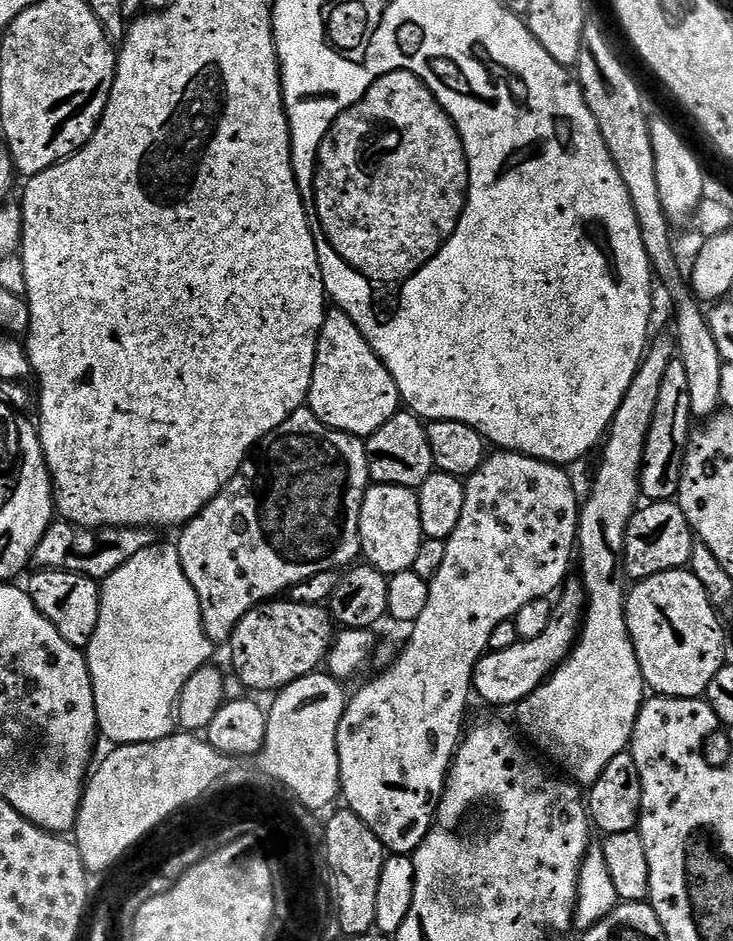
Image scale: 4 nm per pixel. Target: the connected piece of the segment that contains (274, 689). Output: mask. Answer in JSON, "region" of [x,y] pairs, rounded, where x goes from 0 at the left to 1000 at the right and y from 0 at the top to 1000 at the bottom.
{"region":[[[378,635],[363,642],[353,642],[319,670],[314,681],[317,689],[315,713],[332,725],[334,732],[375,738],[413,718],[423,718],[446,702],[447,691],[456,679],[456,660],[452,649],[435,642],[402,642],[396,635]]]}

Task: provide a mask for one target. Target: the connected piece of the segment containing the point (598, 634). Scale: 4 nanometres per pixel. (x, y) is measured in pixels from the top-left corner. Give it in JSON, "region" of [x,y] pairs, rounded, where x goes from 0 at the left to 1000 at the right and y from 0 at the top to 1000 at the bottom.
{"region":[[[891,360],[870,397],[865,397],[865,406],[859,406],[859,414],[854,414],[854,423],[849,423],[849,431],[843,431],[843,440],[838,440],[835,452],[831,453],[828,464],[821,472],[824,481],[819,485],[819,498],[808,510],[808,524],[804,525],[802,532],[795,532],[791,542],[789,604],[791,599],[790,611],[797,617],[797,628],[802,631],[802,644],[797,651],[791,677],[787,678],[780,694],[753,713],[753,717],[701,752],[705,765],[703,768],[708,777],[722,787],[726,785],[734,794],[744,795],[749,806],[756,811],[765,812],[776,820],[771,821],[791,835],[806,835],[821,823],[821,818],[832,814],[832,809],[843,806],[843,801],[849,801],[861,792],[873,751],[881,743],[879,717],[857,673],[851,651],[854,609],[849,596],[857,560],[876,531],[873,501],[879,490],[881,465],[898,436],[909,393],[914,393],[914,385],[924,382],[924,378],[925,366],[921,360]]]}

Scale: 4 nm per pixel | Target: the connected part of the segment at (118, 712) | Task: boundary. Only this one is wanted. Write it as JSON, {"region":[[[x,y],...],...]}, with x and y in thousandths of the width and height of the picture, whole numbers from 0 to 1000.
{"region":[[[214,576],[206,578],[199,584],[192,584],[190,589],[183,589],[172,601],[161,601],[156,610],[150,610],[136,621],[136,651],[134,652],[134,670],[128,670],[128,678],[120,683],[117,696],[120,699],[120,711],[123,721],[128,729],[128,750],[131,751],[131,767],[135,777],[147,786],[154,786],[154,792],[192,791],[194,789],[216,789],[221,784],[236,781],[243,774],[243,749],[246,739],[259,725],[259,716],[270,712],[276,707],[285,705],[291,700],[289,692],[292,685],[278,668],[278,658],[276,657],[276,644],[270,631],[265,631],[265,623],[259,623],[259,614],[254,614],[254,606],[248,606],[248,593],[243,589],[239,577],[222,578]]]}

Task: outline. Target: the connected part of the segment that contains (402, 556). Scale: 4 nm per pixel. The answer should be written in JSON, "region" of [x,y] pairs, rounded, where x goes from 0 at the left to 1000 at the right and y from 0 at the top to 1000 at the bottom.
{"region":[[[508,514],[503,518],[491,547],[491,584],[501,598],[528,613],[559,608],[580,572],[576,546],[570,546],[570,529],[563,520],[531,514]]]}

